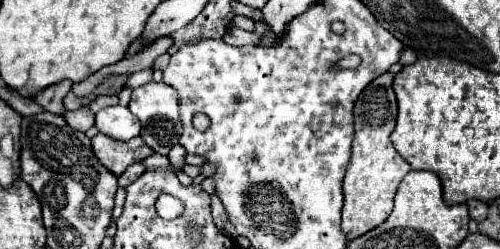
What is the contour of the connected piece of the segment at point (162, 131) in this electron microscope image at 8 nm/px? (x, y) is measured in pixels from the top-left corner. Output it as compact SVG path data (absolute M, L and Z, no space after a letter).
M146 83L142 87L136 87L132 91L130 99L130 111L140 119L142 123L142 133L140 137L148 147L152 147L160 155L168 155L170 147L178 143L178 137L182 133L182 123L178 117L178 93L166 85L166 83Z

